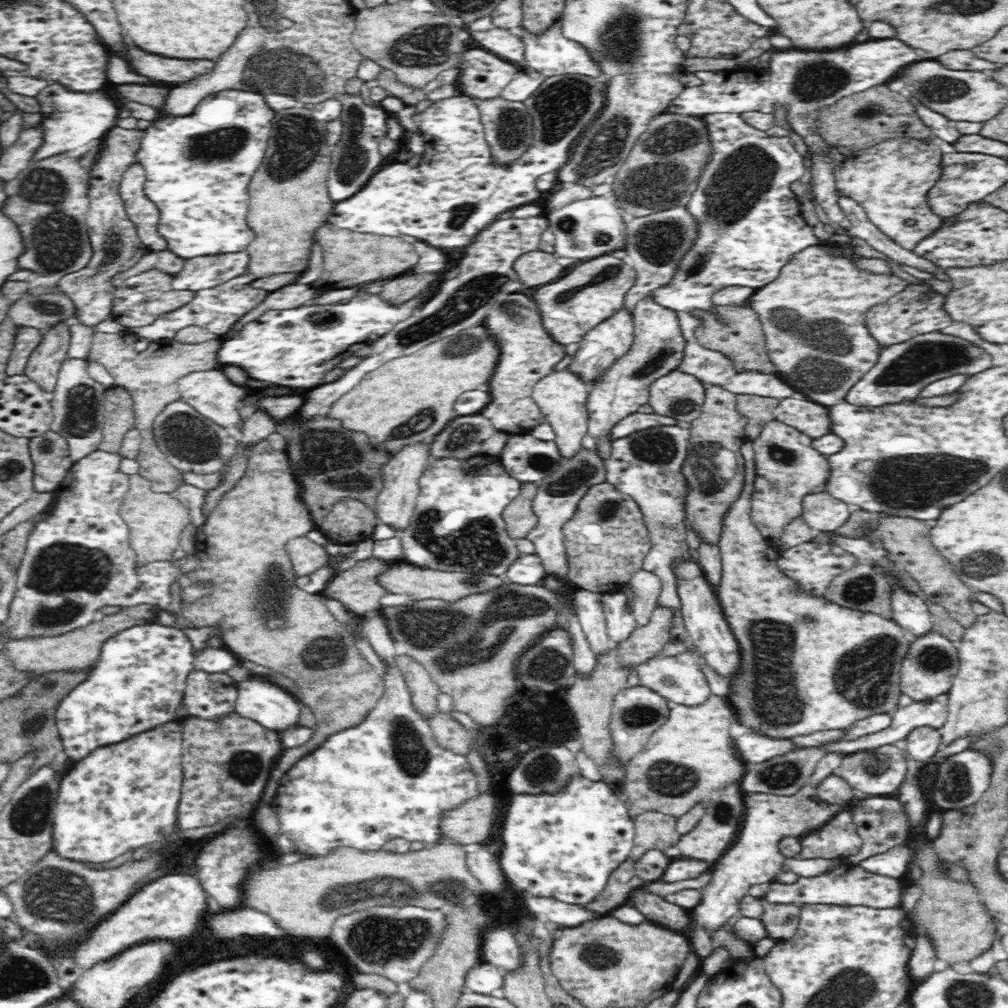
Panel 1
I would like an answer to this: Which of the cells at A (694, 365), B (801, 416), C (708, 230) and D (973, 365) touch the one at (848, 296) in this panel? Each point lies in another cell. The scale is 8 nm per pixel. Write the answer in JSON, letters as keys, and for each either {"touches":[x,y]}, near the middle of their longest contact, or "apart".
{"A":{"touches":[789,385]},"B":{"touches":[817,402]},"C":{"touches":[783,265]},"D":{"touches":[864,374]}}

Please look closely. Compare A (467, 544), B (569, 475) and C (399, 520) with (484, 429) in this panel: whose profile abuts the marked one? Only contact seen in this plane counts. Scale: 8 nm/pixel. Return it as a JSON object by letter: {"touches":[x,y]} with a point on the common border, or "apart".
{"A":{"touches":[457,458]},"B":"apart","C":{"touches":[429,451]}}

